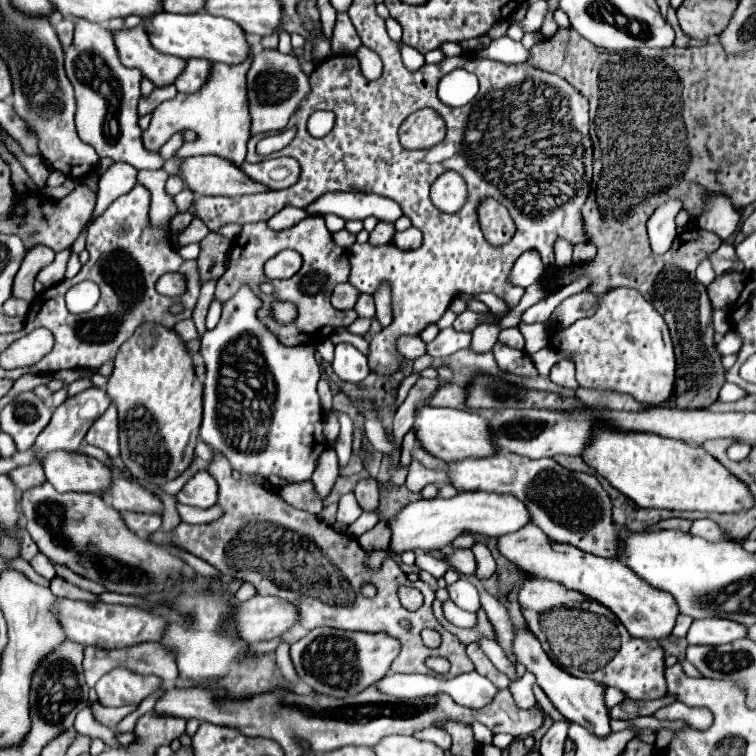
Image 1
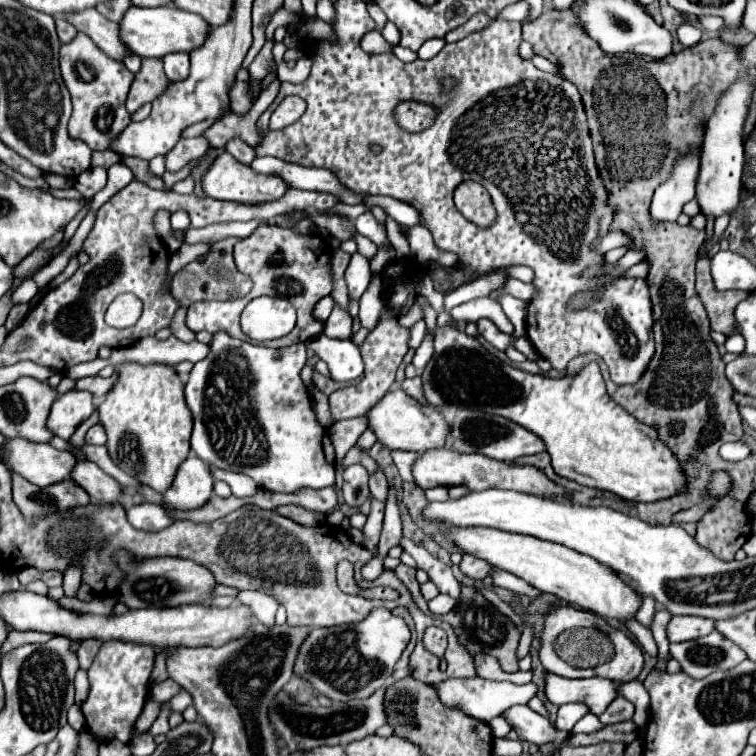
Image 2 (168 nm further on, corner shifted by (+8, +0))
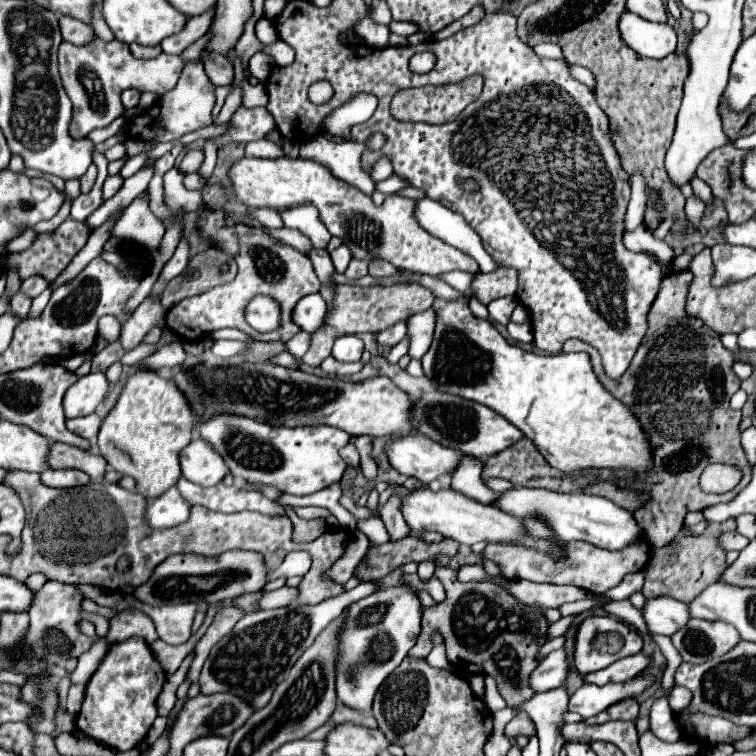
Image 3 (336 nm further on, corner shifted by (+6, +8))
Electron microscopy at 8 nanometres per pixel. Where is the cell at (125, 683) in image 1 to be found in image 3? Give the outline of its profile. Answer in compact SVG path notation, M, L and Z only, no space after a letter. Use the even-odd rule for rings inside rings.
M129 638L125 642L111 644L87 684L85 700L77 714L79 732L113 750L123 752L135 748L143 742L147 730L157 718L157 696L161 694L165 678L163 668L143 638Z

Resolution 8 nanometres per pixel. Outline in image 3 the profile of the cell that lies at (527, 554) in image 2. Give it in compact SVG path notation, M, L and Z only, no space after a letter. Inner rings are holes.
M417 488L411 490L407 496L401 496L401 508L405 522L413 532L427 530L427 532L439 532L445 538L453 538L459 544L473 546L477 542L519 542L527 548L539 548L551 554L551 544L547 540L537 540L529 536L521 524L521 520L509 516L501 508L481 504L477 500L471 500L469 496L463 496L461 492L453 488L441 488L439 492L433 492L431 488Z

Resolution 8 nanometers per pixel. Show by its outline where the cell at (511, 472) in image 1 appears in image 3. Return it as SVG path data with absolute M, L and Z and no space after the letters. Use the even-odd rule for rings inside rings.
M419 432L401 438L389 438L385 452L397 472L415 476L423 484L449 474L453 468L457 468L461 458L459 452L435 444L431 438Z

